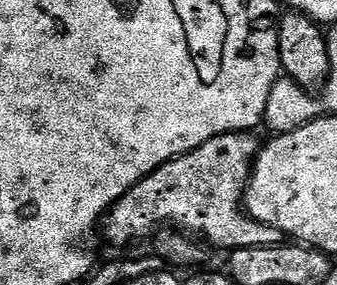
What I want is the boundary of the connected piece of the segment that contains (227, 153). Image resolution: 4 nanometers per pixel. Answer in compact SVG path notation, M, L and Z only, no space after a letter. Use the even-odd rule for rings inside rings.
M251 131L217 135L217 139L209 139L209 143L188 148L186 153L157 167L157 171L150 173L143 181L137 182L128 193L121 195L121 199L117 199L117 203L107 210L101 222L101 233L103 229L104 239L111 245L131 245L135 237L145 236L150 229L158 230L163 227L158 225L168 221L171 224L168 226L186 231L202 239L208 246L216 245L224 251L284 244L285 234L278 227L262 225L260 221L250 217L245 208L247 182L251 180L251 170L255 167L255 158L258 157L261 148L261 141L258 141L255 136L256 134Z

